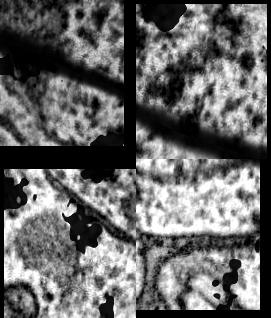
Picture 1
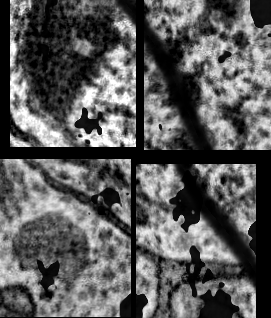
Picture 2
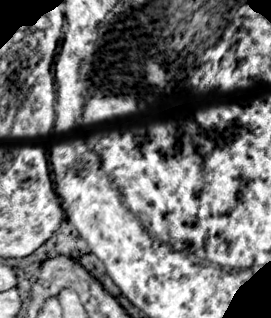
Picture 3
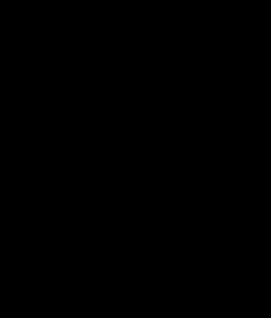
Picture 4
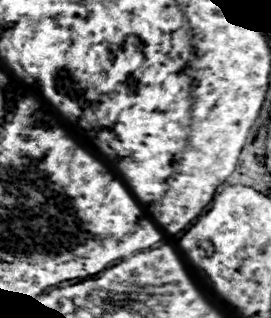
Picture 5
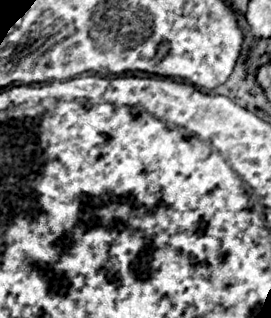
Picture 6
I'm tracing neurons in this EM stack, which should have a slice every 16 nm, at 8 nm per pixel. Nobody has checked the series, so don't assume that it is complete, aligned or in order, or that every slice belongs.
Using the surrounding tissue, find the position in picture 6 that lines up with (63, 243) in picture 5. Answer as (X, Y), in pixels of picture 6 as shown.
(8, 130)

